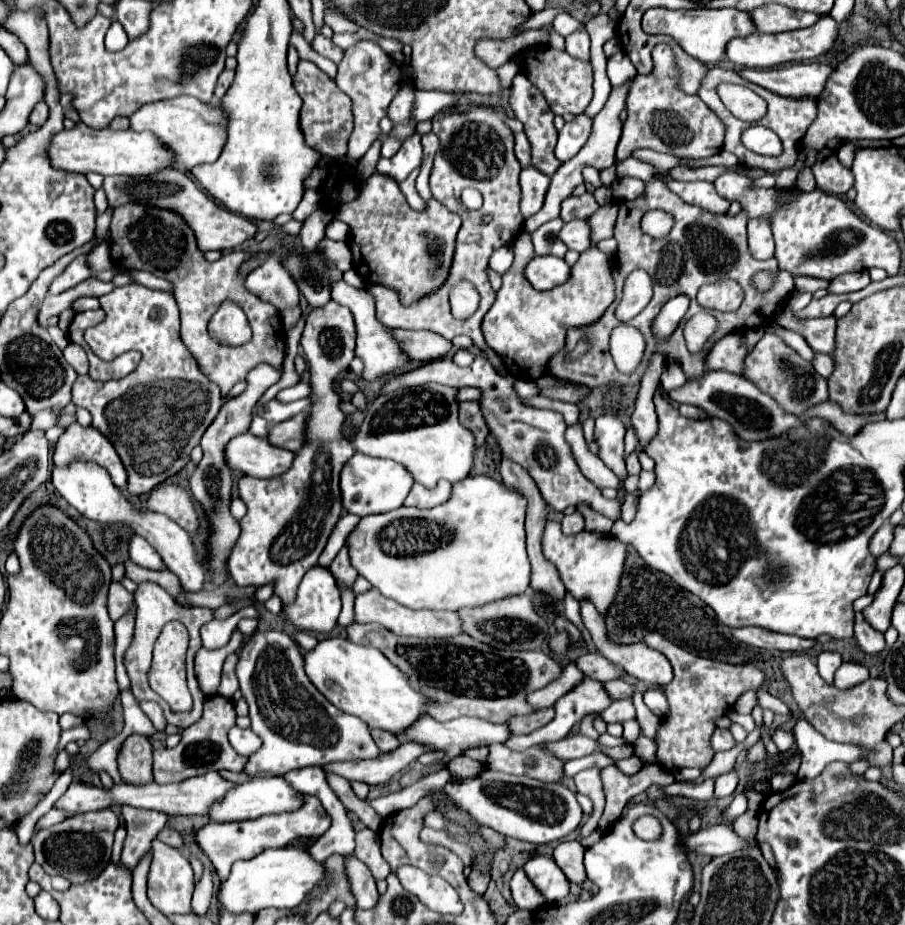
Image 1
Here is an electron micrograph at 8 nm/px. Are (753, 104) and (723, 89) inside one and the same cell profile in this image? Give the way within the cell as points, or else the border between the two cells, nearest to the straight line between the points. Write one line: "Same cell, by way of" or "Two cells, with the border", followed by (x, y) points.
Same cell, by way of (740, 96)

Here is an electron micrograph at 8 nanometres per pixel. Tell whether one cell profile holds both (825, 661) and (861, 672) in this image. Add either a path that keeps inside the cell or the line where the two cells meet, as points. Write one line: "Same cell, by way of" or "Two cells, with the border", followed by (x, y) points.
Two cells, with the border (833, 685), (833, 679), (836, 670), (838, 670), (838, 668), (842, 666), (844, 661)

